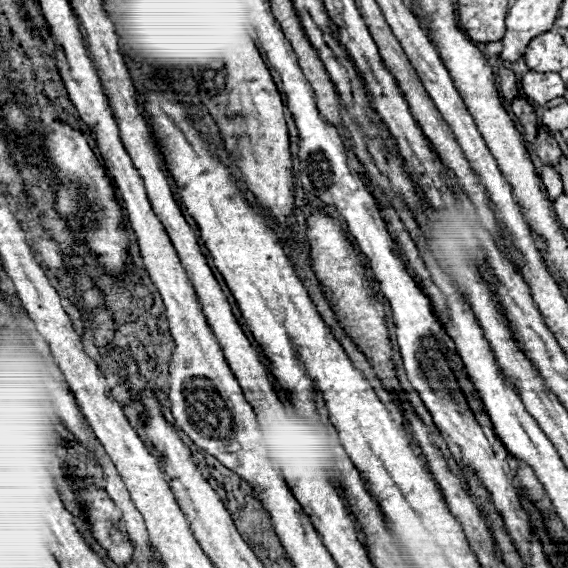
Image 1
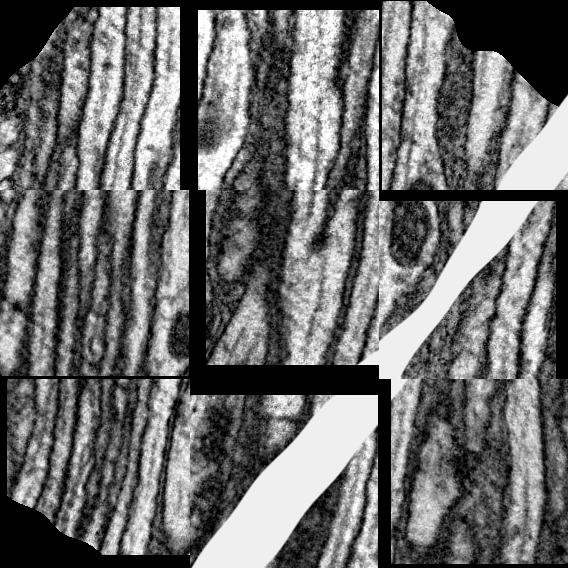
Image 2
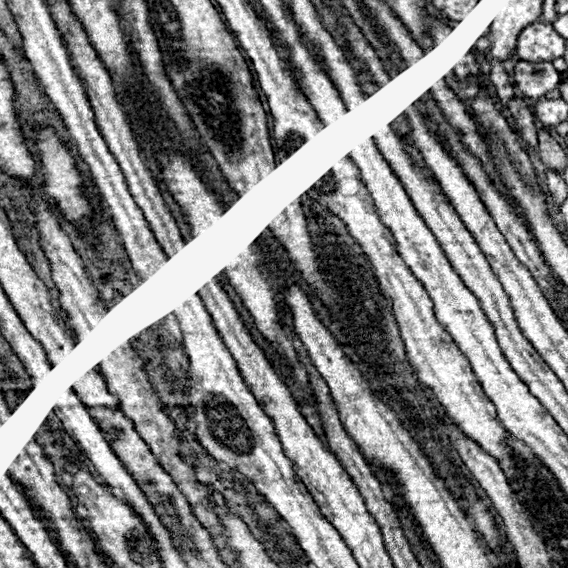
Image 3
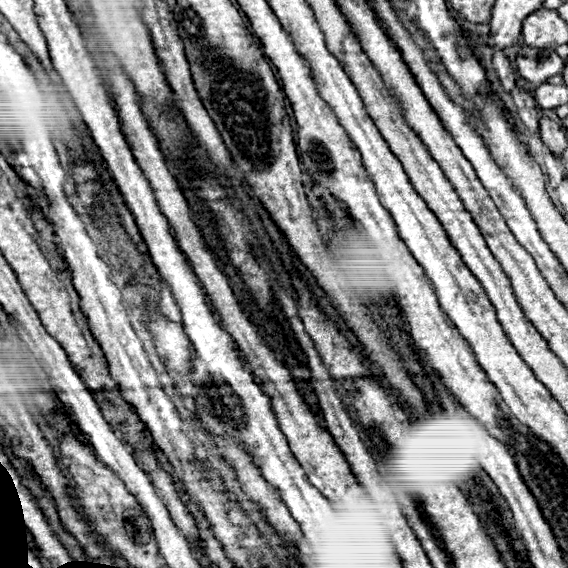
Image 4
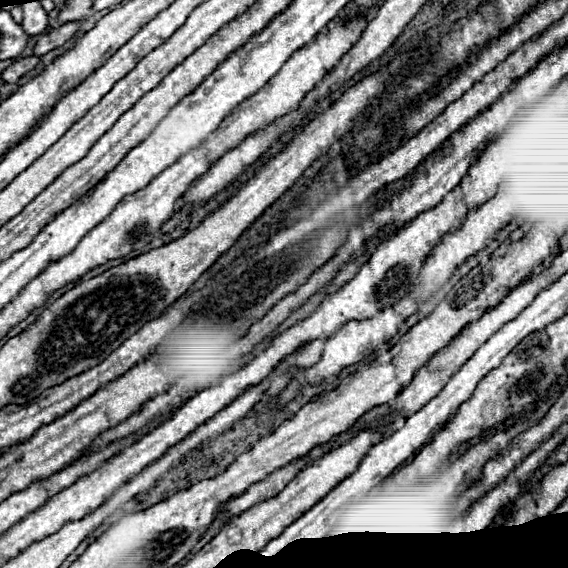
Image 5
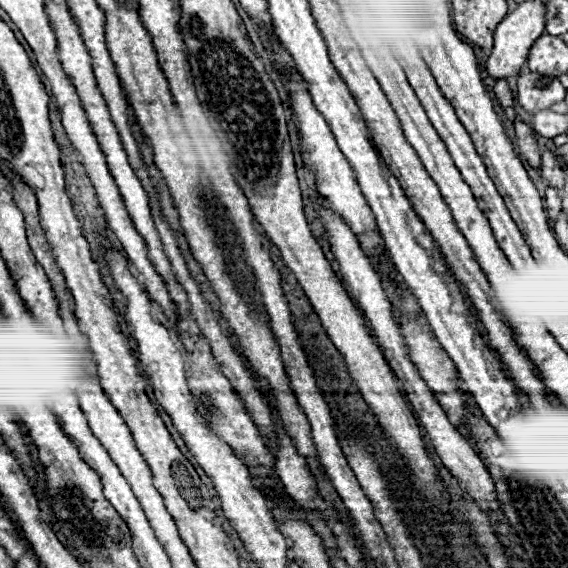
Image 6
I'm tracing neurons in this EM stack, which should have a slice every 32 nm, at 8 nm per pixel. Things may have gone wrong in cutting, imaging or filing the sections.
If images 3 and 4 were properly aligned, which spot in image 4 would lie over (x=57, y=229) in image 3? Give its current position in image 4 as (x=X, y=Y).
(x=82, y=237)

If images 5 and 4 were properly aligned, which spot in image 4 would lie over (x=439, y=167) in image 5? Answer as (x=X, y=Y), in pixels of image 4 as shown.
(x=330, y=468)

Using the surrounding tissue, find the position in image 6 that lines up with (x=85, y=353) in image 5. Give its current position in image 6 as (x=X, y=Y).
(x=213, y=94)

